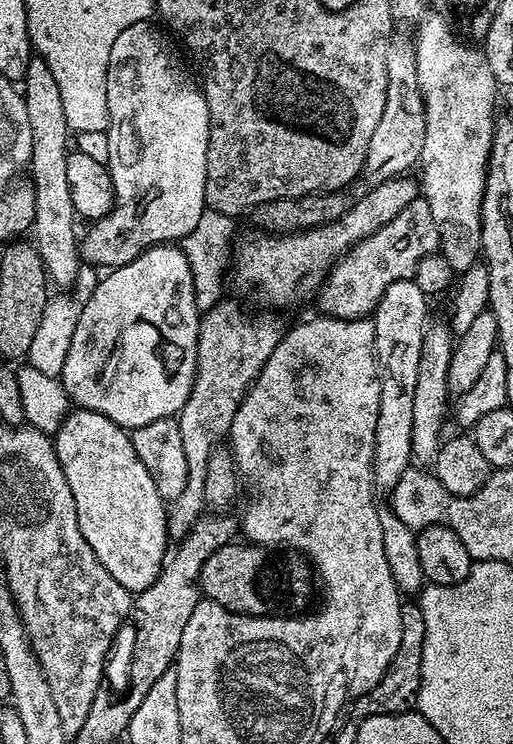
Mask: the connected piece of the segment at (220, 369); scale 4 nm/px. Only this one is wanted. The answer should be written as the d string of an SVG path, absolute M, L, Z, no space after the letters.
M221 299L203 313L198 334L198 362L196 377L190 398L178 414L182 430L182 446L186 453L186 490L167 505L168 535L179 542L205 515L204 491L206 490L206 466L213 452L225 443L234 414L238 414L244 395L258 378L262 366L274 354L274 346L285 334L286 324L260 316L255 320L247 316L234 301Z

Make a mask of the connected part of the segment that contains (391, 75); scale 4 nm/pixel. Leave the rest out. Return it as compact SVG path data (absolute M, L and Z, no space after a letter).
M397 39L393 43L392 47L388 48L386 52L386 110L382 110L382 119L378 122L377 129L374 130L374 138L370 138L370 150L366 156L366 162L364 163L364 170L362 173L362 180L365 180L365 185L375 186L386 182L387 180L392 180L395 176L403 176L409 170L408 168L415 169L417 167L420 155L422 154L422 142L426 142L426 114L424 113L424 99L422 98L422 90L418 84L418 62L416 61L416 50L411 39L400 40Z

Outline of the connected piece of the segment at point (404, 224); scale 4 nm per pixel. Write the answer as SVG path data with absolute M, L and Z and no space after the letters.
M417 198L402 210L402 214L382 226L374 234L362 239L331 269L328 279L316 298L319 311L325 316L333 316L335 320L363 320L375 313L382 294L394 282L411 280L415 277L416 267L422 258L437 255L440 251L440 235L438 226L434 226L434 214L430 214L430 206L422 198Z

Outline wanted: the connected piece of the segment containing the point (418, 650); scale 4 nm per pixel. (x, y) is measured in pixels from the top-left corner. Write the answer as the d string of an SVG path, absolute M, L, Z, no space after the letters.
M401 603L402 638L394 644L394 662L386 670L382 682L364 696L355 697L352 703L353 721L365 720L367 716L389 716L399 712L410 712L416 708L418 690L422 682L422 646L426 642L426 618L422 618L419 603Z

